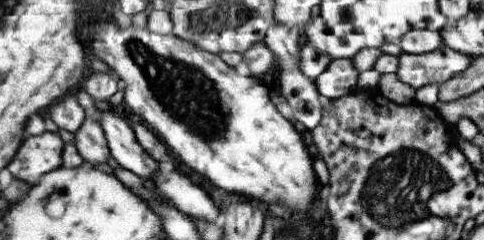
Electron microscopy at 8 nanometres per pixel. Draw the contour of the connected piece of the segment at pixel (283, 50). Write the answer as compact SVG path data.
M290 25L271 26L268 29L265 43L276 54L277 68L280 70L280 90L289 106L293 110L293 118L302 123L307 132L316 128L322 119L322 101L314 82L302 72L302 43L304 37L304 27Z

